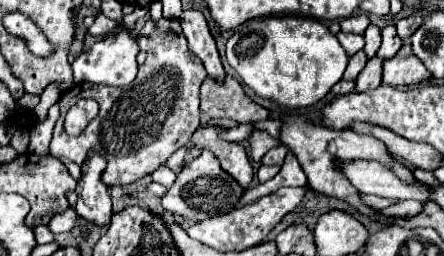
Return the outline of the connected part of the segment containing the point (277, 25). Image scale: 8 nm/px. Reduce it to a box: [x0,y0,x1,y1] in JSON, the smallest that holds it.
[227,16,349,108]

